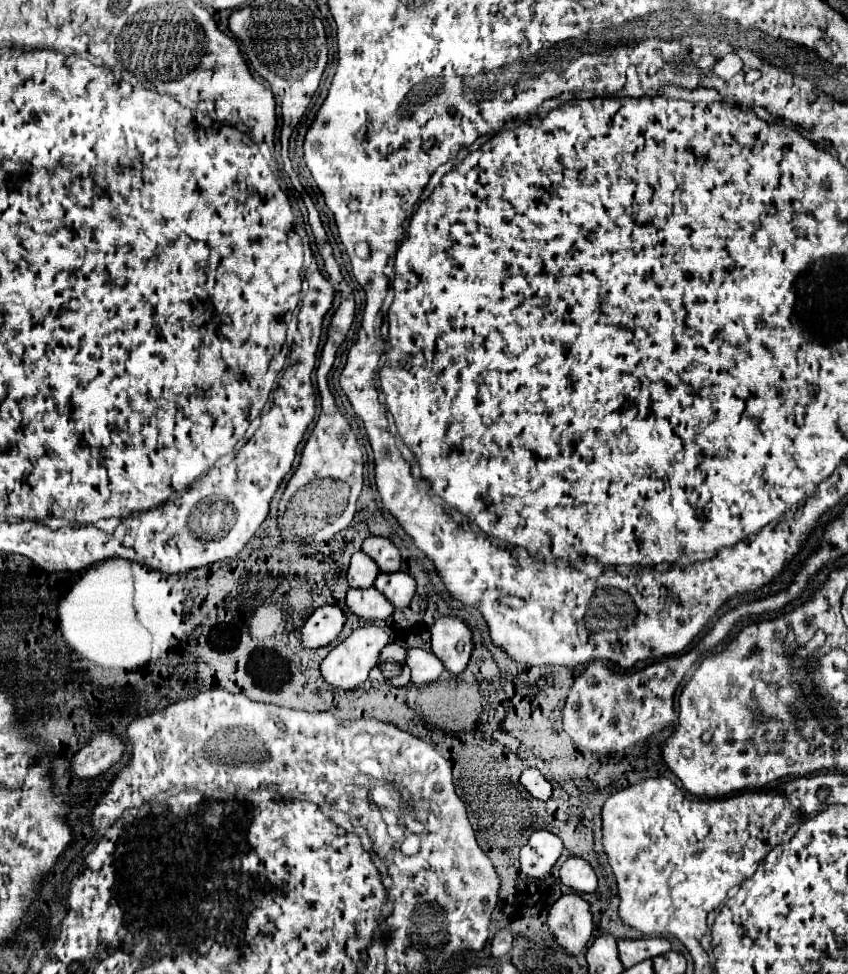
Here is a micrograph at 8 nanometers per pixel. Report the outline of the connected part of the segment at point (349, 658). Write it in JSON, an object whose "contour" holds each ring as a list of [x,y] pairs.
{"contour":[[[364,625],[364,627],[358,627],[352,631],[350,637],[346,637],[340,645],[336,645],[328,655],[326,659],[322,661],[320,665],[320,671],[322,671],[322,677],[338,687],[338,689],[356,689],[360,683],[364,683],[368,679],[368,673],[370,669],[378,663],[378,655],[380,655],[380,649],[388,645],[388,633],[382,629],[382,627],[376,627],[376,625]]]}

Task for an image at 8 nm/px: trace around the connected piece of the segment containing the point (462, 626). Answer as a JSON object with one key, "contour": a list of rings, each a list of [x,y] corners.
{"contour":[[[448,615],[436,619],[436,623],[430,627],[430,633],[434,655],[442,659],[450,673],[460,675],[466,669],[474,647],[472,629],[460,617]]]}

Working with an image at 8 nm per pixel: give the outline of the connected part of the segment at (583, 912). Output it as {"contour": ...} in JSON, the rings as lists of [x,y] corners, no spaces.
{"contour":[[[578,893],[562,895],[548,913],[548,927],[554,931],[558,945],[570,955],[578,955],[592,937],[590,903]]]}

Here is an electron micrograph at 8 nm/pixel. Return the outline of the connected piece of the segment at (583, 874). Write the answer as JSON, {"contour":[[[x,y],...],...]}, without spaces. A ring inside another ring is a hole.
{"contour":[[[568,857],[560,869],[560,879],[578,893],[592,893],[598,885],[592,865],[582,857]]]}

